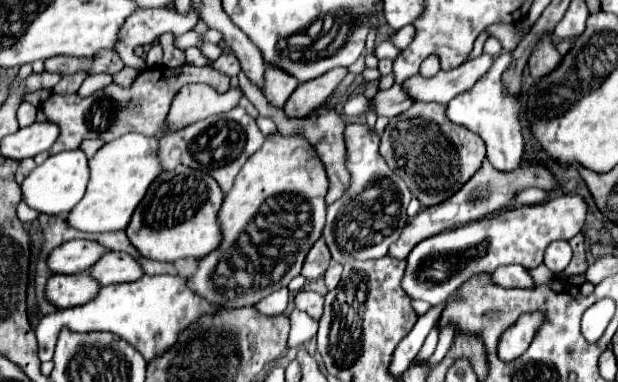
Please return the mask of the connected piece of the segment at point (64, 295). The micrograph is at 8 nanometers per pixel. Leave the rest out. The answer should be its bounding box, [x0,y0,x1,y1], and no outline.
[46,275,100,309]

